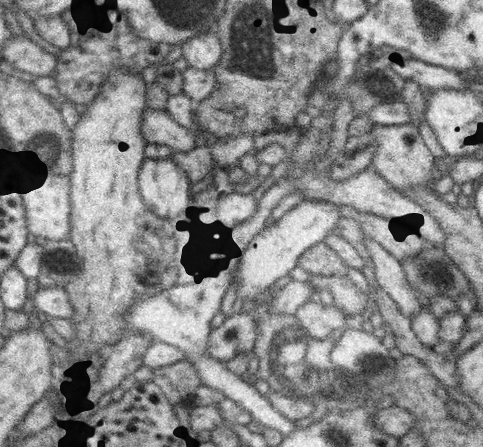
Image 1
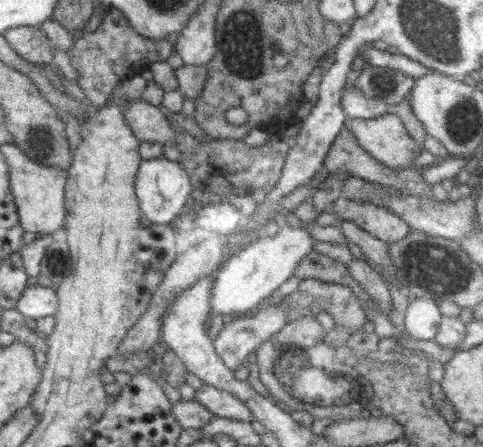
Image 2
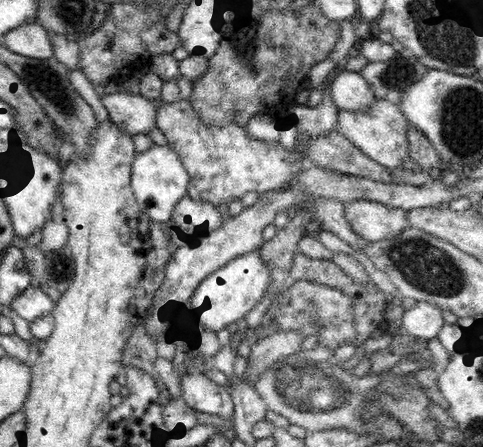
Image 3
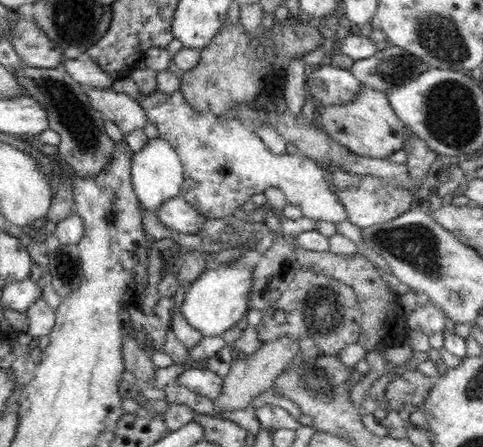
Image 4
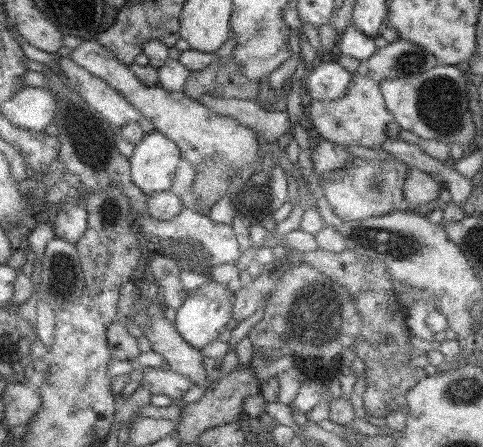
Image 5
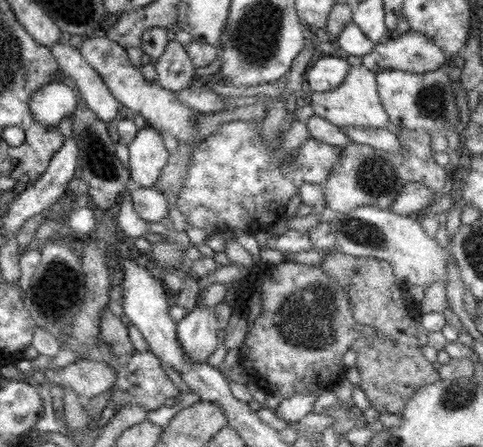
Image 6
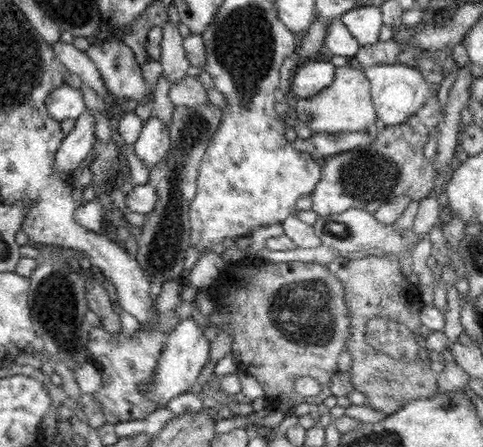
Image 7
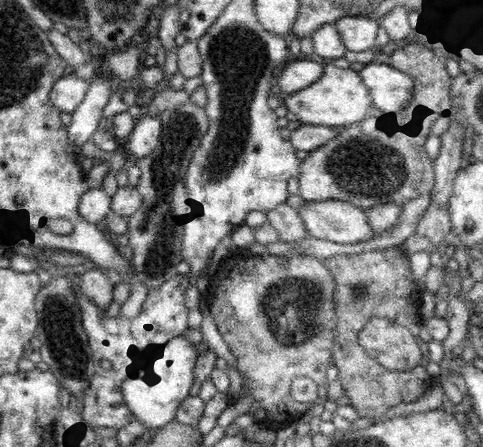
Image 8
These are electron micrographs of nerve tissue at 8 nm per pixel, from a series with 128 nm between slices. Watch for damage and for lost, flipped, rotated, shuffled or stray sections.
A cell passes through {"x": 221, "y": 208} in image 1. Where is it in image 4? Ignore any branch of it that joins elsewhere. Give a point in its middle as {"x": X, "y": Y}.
{"x": 175, "y": 214}

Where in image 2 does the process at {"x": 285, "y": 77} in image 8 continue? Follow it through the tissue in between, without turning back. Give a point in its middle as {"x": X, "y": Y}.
{"x": 354, "y": 104}

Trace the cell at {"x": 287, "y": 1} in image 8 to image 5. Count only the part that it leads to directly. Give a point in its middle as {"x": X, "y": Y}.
{"x": 315, "y": 6}

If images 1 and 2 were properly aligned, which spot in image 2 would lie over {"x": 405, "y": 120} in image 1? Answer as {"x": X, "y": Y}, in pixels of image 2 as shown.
{"x": 403, "y": 118}

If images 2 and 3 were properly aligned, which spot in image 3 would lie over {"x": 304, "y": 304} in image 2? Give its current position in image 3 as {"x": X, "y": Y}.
{"x": 299, "y": 310}

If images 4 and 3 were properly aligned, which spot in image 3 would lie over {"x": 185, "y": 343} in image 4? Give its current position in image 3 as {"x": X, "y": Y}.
{"x": 179, "y": 346}

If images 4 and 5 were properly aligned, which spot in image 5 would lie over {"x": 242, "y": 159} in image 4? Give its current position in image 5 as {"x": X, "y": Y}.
{"x": 243, "y": 156}

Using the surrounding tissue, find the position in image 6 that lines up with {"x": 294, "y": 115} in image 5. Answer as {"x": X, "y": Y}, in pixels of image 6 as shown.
{"x": 302, "y": 108}

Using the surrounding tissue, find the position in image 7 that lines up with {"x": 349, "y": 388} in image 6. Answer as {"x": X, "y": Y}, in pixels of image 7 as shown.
{"x": 350, "y": 385}

